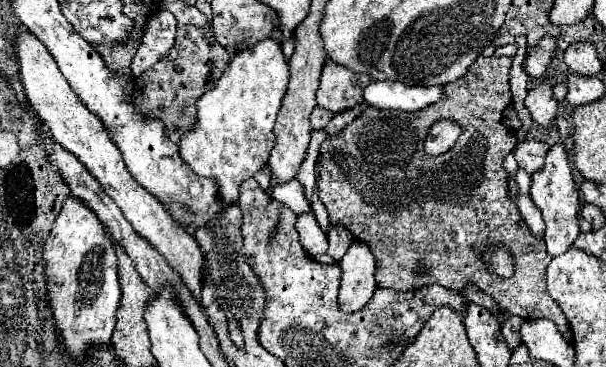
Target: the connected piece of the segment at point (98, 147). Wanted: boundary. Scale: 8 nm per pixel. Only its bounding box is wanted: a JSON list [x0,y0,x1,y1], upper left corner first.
[17,31,203,299]

